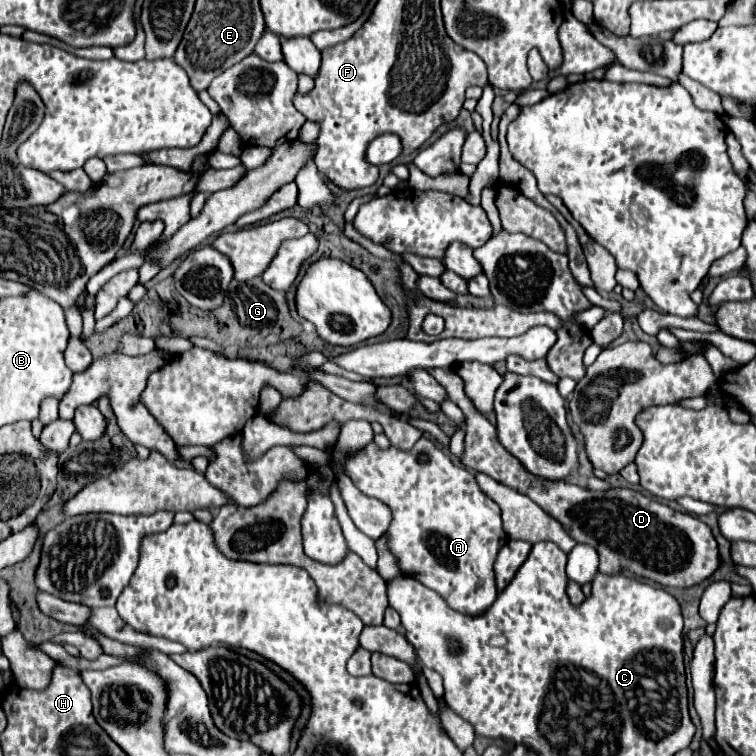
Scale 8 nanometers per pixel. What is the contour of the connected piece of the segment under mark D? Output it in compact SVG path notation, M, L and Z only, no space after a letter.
M448 366L428 368L428 372L446 388L452 402L458 404L466 416L466 448L462 464L526 494L544 512L558 520L574 540L594 546L600 554L602 574L612 576L622 570L630 570L632 574L654 580L662 586L694 586L718 568L718 542L700 518L686 512L674 512L670 506L630 488L596 492L562 480L540 480L540 476L524 472L524 466L516 460L516 456L508 454L506 448L500 448L500 440L496 440L496 426L484 414L476 412L472 400L468 400L464 392L464 382L456 376L456 370Z

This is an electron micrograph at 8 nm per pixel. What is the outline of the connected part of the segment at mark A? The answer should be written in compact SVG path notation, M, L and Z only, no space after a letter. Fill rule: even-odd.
M420 438L416 446L408 452L390 446L388 450L380 450L374 442L360 450L356 456L346 462L348 476L352 482L372 498L386 502L392 508L392 524L388 528L388 546L400 562L404 574L420 580L424 586L436 590L448 606L462 614L482 614L486 612L498 592L494 584L494 560L498 550L508 542L506 532L502 530L500 508L492 502L484 492L480 492L474 474L466 472L460 466L454 466L450 458L428 438ZM428 454L428 460L422 462L420 456Z

